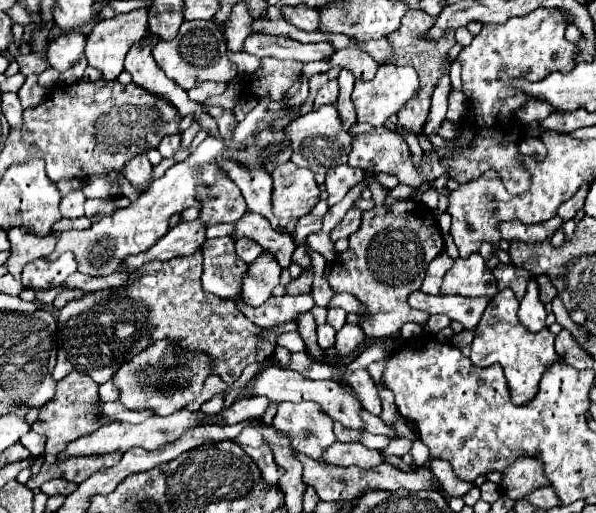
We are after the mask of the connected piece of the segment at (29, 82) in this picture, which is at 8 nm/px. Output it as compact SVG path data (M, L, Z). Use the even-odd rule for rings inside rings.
M37 74L27 76L25 84L21 86L21 90L17 94L21 98L21 106L23 108L35 108L35 106L39 106L47 98L47 90L37 84Z

